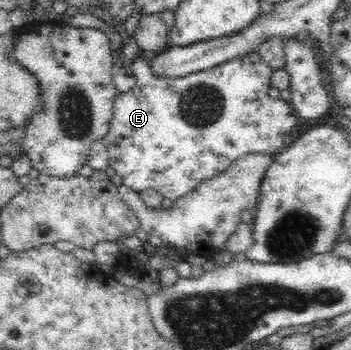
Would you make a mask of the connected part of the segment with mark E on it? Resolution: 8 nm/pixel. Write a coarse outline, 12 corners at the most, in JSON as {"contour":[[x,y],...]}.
{"contour":[[139,49],[103,139],[180,198],[300,123],[258,51],[182,77]]}

